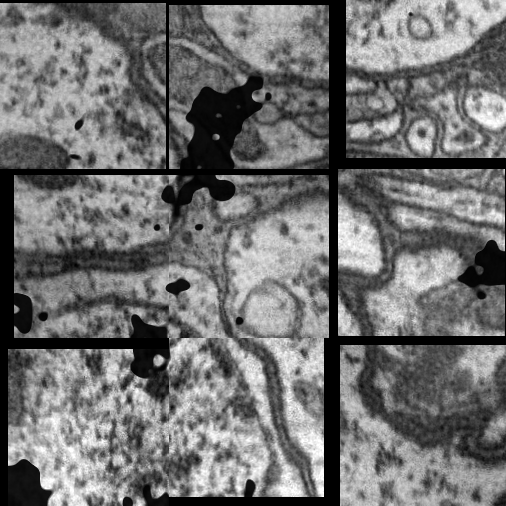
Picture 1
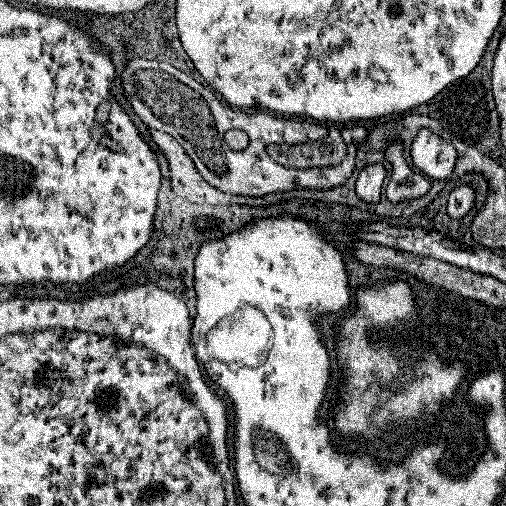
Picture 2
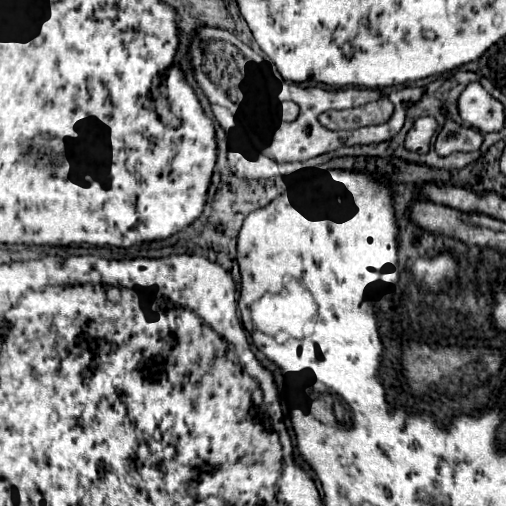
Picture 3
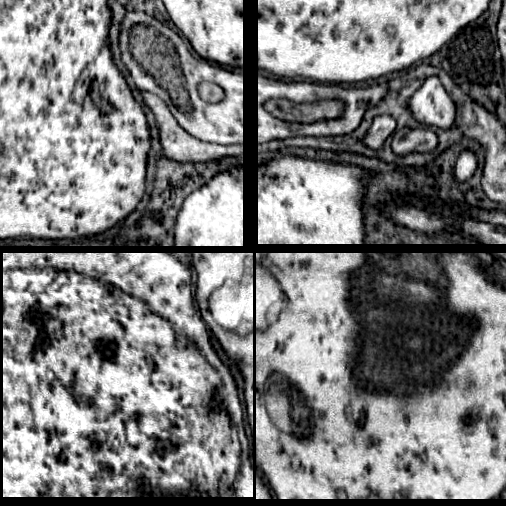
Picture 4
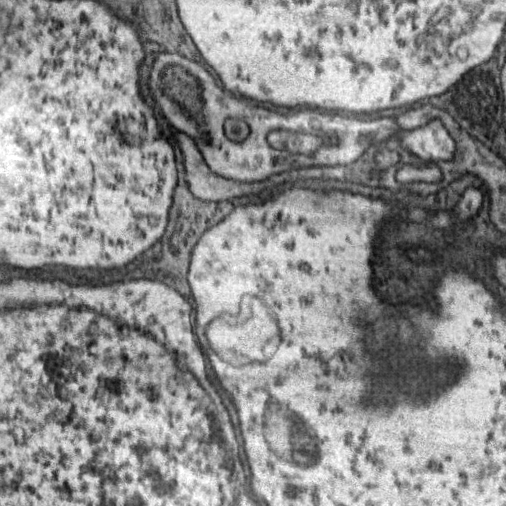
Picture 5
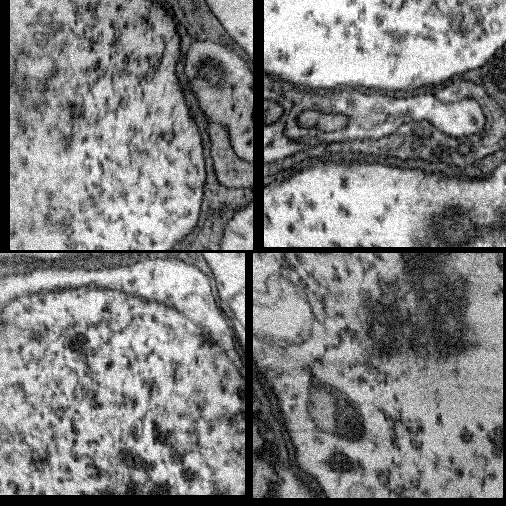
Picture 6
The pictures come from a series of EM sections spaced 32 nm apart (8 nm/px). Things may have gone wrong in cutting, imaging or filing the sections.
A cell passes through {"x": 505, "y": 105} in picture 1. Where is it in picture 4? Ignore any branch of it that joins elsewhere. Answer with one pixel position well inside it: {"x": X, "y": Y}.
{"x": 424, "y": 101}

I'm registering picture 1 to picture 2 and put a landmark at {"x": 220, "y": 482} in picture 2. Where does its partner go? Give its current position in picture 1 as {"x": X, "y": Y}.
{"x": 265, "y": 439}

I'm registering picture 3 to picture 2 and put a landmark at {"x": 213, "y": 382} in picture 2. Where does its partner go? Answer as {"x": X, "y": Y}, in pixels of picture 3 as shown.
{"x": 261, "y": 351}

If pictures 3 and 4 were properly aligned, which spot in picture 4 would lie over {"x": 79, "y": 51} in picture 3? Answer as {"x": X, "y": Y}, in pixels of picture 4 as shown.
{"x": 20, "y": 42}

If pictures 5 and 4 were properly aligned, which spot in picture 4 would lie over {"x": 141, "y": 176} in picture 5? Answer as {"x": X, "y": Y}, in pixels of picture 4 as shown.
{"x": 120, "y": 145}

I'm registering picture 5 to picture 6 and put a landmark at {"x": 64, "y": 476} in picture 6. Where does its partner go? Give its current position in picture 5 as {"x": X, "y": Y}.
{"x": 34, "y": 499}

